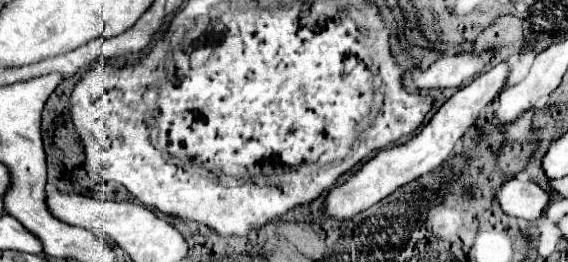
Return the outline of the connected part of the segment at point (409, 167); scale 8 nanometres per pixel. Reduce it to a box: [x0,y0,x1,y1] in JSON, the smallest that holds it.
[325,62,507,220]

